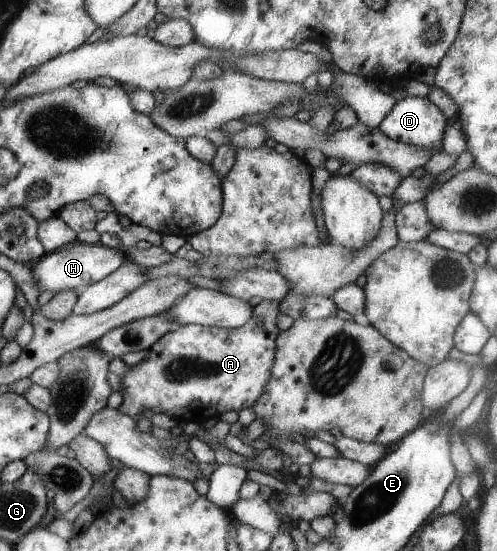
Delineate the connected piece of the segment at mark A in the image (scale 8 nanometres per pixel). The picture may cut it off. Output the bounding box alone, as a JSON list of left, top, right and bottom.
[116,300,280,424]

